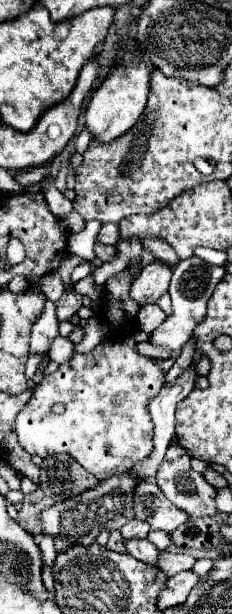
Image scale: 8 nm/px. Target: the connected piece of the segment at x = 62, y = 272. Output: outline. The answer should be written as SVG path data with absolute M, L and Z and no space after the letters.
M69 253L69 255L61 261L61 265L59 265L59 277L61 277L65 289L73 287L73 285L71 285L71 273L73 273L73 269L75 269L79 263L83 263L83 261L85 261L85 259L81 259L81 257L73 255L73 253Z

